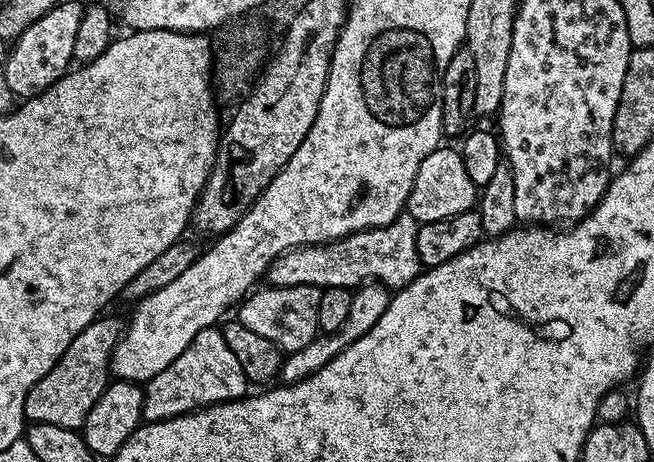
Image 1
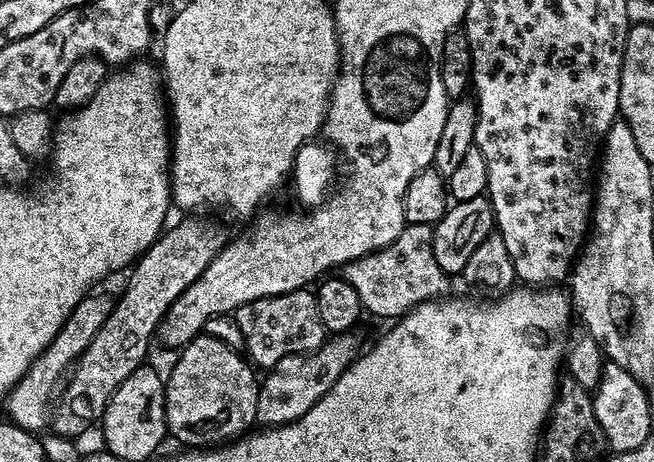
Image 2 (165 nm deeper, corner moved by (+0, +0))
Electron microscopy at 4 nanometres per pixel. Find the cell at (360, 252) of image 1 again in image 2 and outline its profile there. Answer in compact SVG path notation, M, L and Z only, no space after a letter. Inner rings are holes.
M405 224L390 246L344 265L342 279L354 286L365 313L399 318L425 300L438 300L447 293L450 276L434 259L432 230L431 224Z

